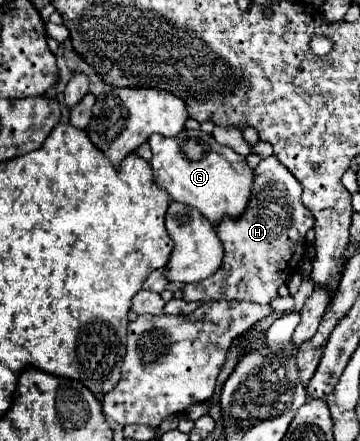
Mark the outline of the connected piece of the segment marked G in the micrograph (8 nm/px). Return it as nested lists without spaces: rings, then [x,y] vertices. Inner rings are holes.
[[[182,130],[178,136],[174,138],[166,138],[160,134],[152,134],[150,136],[150,148],[152,148],[152,160],[150,166],[154,170],[154,184],[162,190],[166,190],[170,194],[170,198],[174,202],[186,204],[190,208],[196,208],[212,226],[220,224],[222,218],[240,218],[248,206],[250,194],[252,194],[252,184],[254,184],[254,170],[248,166],[246,158],[236,154],[232,148],[222,146],[214,140],[212,134],[204,134],[202,130]],[[186,142],[192,142],[196,154],[186,154],[186,150],[182,148]]]

